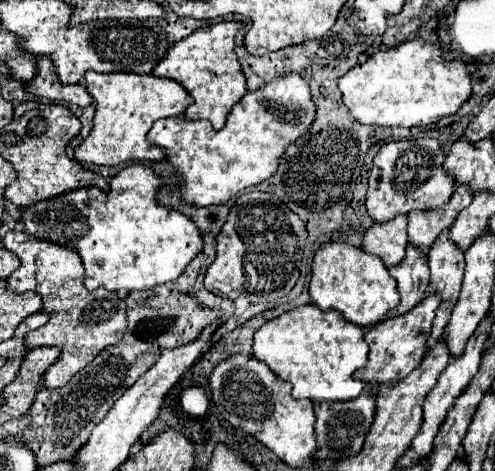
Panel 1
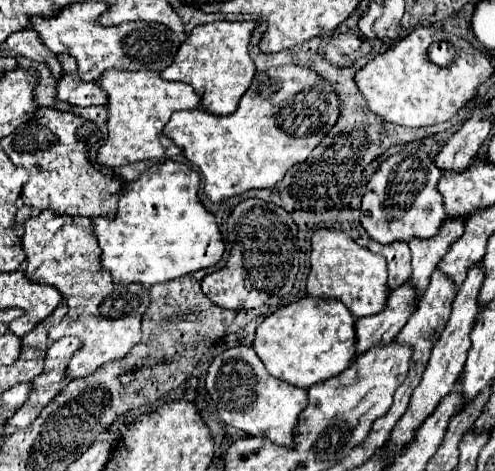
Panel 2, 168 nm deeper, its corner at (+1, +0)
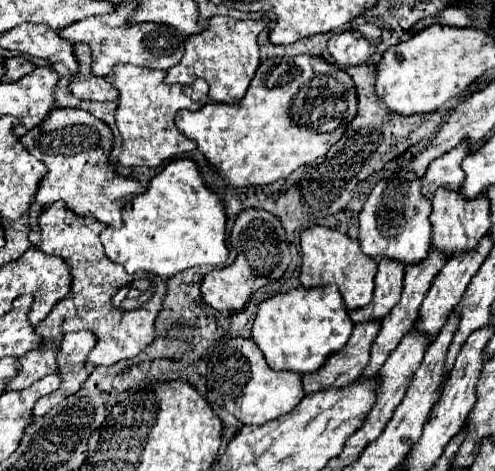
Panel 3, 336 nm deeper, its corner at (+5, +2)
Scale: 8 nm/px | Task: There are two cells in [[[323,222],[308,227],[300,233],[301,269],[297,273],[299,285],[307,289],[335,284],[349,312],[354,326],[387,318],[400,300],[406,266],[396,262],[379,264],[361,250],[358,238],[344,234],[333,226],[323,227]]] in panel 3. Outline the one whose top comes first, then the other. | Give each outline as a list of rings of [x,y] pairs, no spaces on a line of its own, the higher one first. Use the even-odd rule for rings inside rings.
[[[323,222],[308,227],[300,233],[301,269],[297,273],[299,285],[307,289],[335,284],[347,310],[361,309],[371,303],[375,290],[378,263],[361,250],[358,238],[344,234],[333,226],[323,227]]]
[[[382,261],[378,264],[373,299],[361,309],[348,310],[354,326],[387,318],[400,300],[406,266]]]

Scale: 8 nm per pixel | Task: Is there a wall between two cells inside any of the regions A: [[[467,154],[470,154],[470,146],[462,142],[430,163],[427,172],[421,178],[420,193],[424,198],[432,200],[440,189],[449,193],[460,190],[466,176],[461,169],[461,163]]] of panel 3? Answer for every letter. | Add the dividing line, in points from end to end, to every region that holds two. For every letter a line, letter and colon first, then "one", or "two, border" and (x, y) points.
A: one

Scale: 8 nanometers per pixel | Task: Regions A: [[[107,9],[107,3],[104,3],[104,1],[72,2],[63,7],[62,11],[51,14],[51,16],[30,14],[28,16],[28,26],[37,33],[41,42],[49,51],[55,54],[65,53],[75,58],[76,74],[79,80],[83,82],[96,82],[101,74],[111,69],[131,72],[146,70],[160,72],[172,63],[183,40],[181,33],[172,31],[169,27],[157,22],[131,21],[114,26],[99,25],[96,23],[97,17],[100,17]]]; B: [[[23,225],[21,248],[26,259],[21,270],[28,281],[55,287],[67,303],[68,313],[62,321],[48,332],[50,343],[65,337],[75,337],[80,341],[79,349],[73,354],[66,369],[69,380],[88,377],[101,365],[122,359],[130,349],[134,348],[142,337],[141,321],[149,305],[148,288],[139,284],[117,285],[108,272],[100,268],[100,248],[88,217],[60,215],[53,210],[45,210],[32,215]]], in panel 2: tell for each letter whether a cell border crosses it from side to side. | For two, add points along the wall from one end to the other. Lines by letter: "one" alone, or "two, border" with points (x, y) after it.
A: one
B: one

